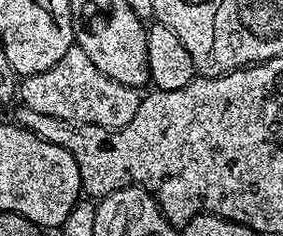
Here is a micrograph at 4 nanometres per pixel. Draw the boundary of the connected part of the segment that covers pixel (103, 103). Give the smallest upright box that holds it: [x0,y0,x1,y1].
[19,47,142,129]

